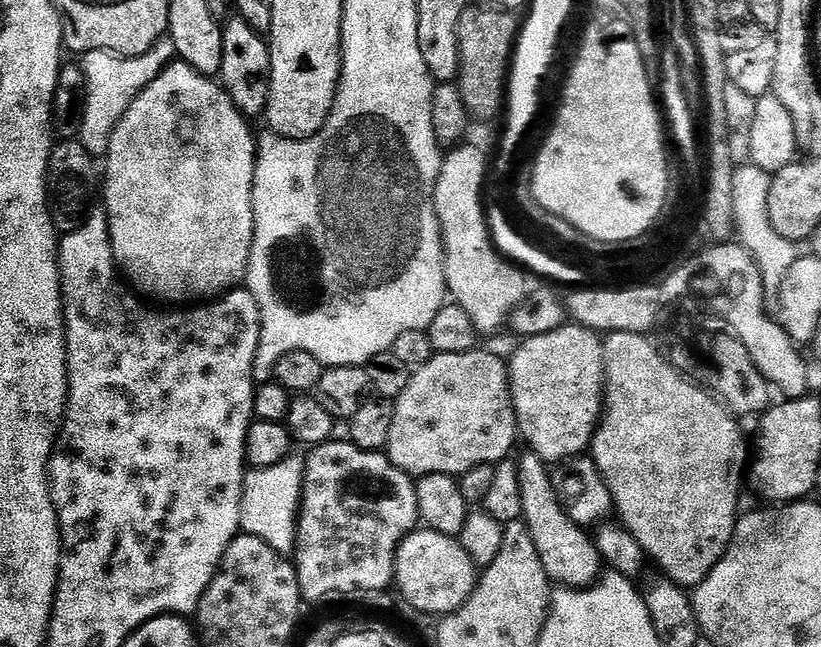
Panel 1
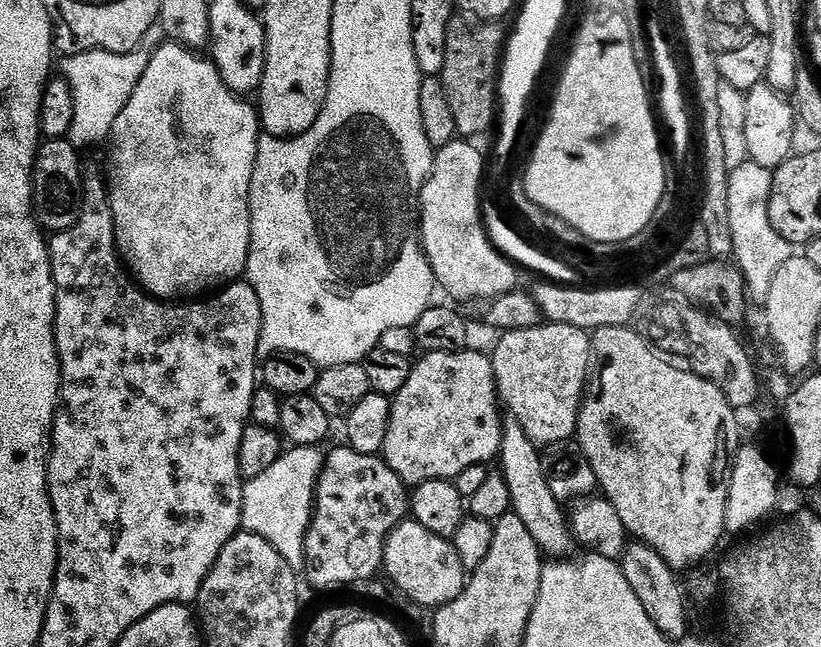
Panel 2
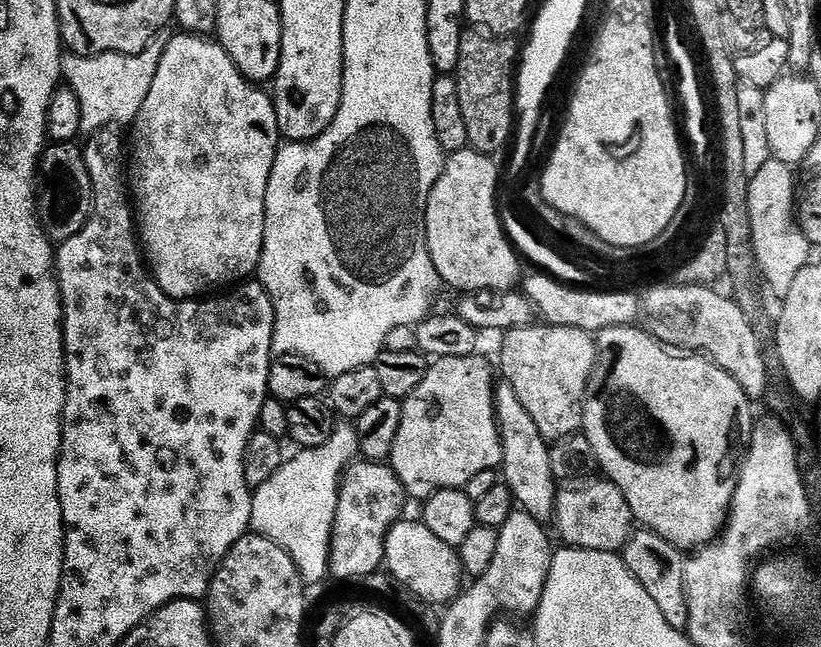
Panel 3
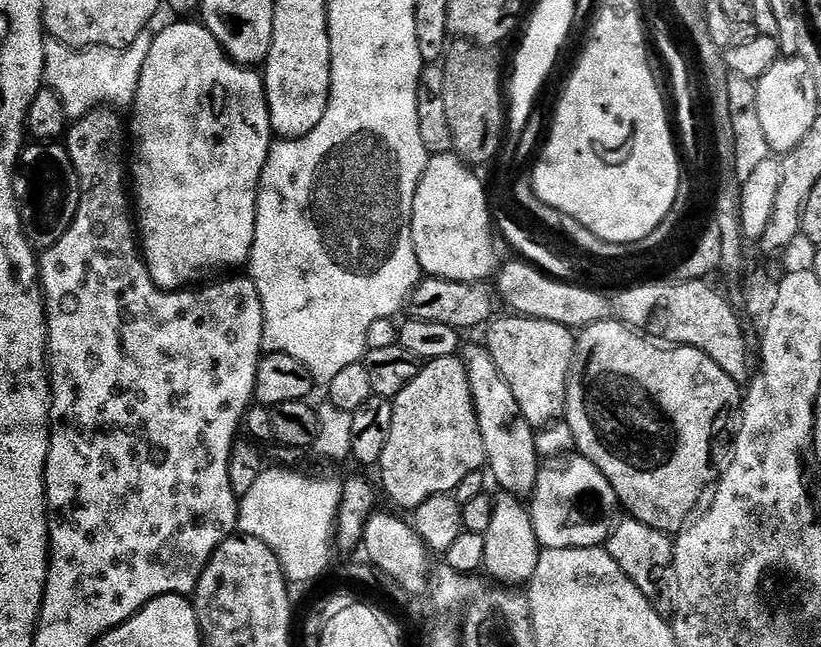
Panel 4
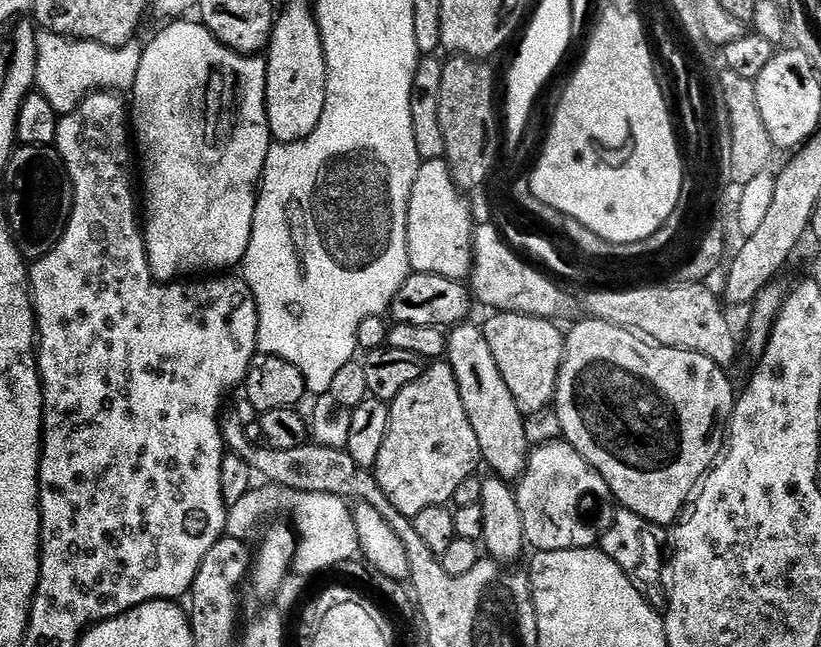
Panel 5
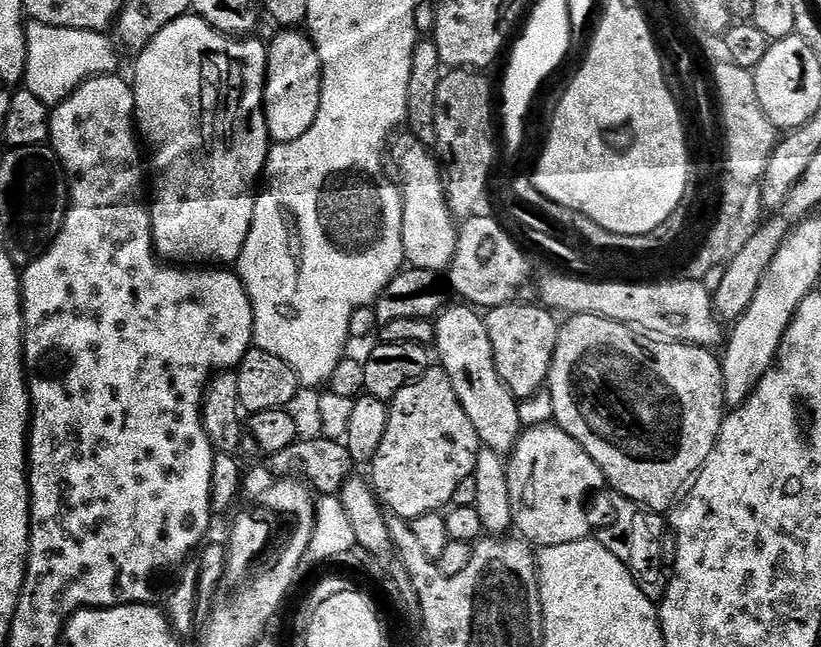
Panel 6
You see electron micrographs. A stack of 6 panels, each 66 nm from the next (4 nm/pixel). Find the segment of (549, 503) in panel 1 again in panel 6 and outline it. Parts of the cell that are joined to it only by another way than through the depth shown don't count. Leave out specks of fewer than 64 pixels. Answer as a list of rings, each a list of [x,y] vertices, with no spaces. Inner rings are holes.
[[[472,306],[467,312],[452,312],[452,316],[440,314],[444,317],[444,324],[438,324],[440,344],[434,348],[436,356],[444,352],[439,367],[452,383],[458,402],[462,410],[466,410],[466,418],[470,418],[470,426],[474,426],[481,445],[501,454],[511,453],[522,431],[518,401],[496,373],[485,317]]]

